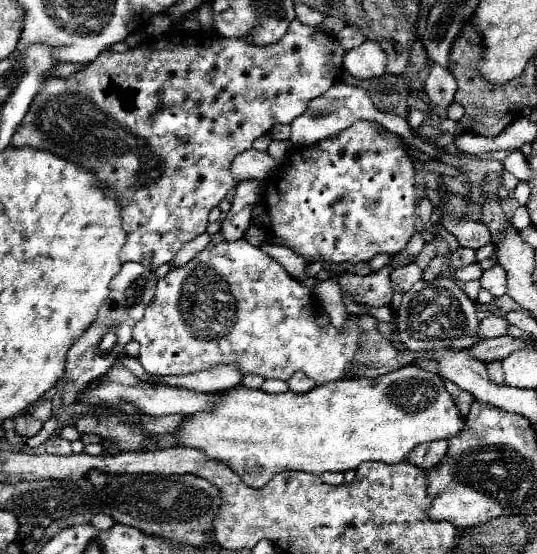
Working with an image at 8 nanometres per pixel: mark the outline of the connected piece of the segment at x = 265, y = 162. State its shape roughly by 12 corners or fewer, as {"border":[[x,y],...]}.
{"border":[[245,150],[231,164],[235,180],[269,178],[277,168],[267,152]]}

